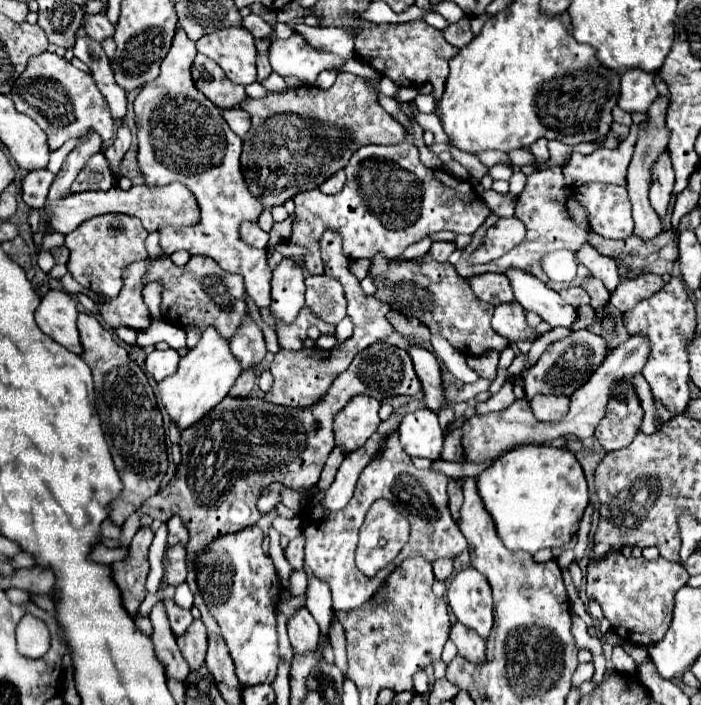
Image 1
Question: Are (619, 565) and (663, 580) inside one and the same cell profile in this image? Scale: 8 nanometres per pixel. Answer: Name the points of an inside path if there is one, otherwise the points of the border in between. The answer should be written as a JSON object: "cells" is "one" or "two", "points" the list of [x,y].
{"cells":"one","points":[[659,572]]}

